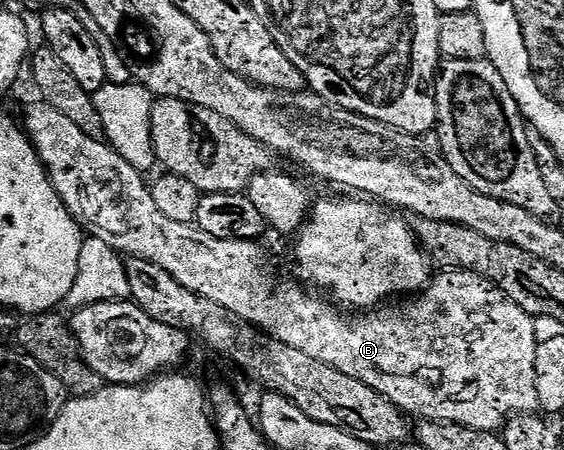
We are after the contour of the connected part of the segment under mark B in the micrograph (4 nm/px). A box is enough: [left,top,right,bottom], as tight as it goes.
[24,102,539,432]

